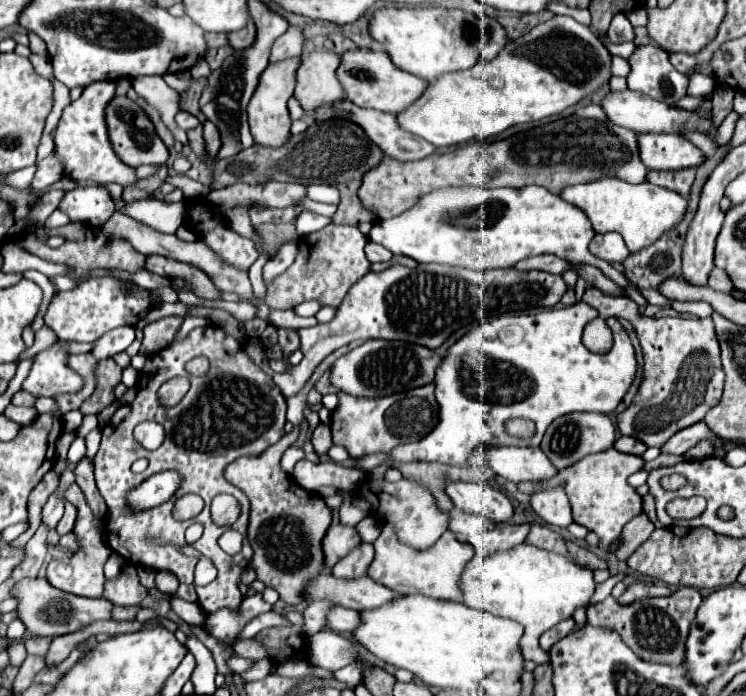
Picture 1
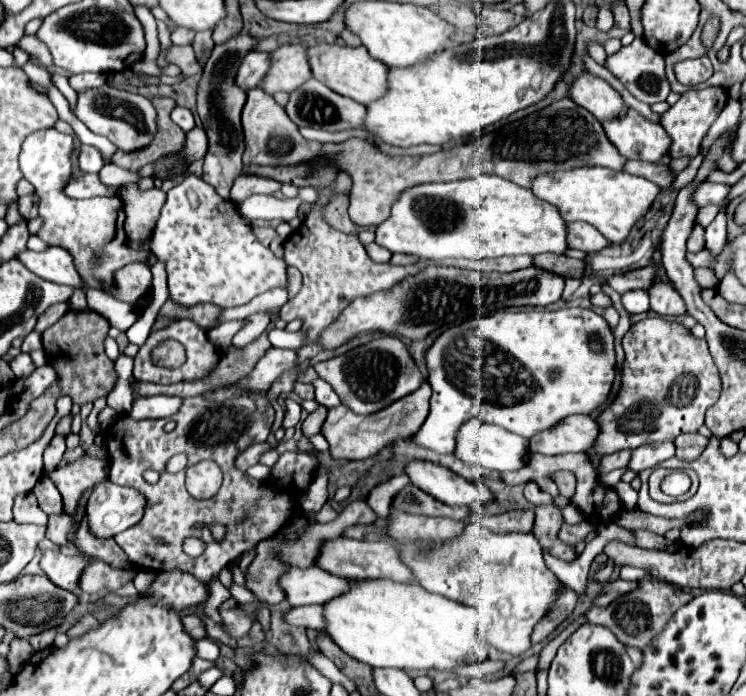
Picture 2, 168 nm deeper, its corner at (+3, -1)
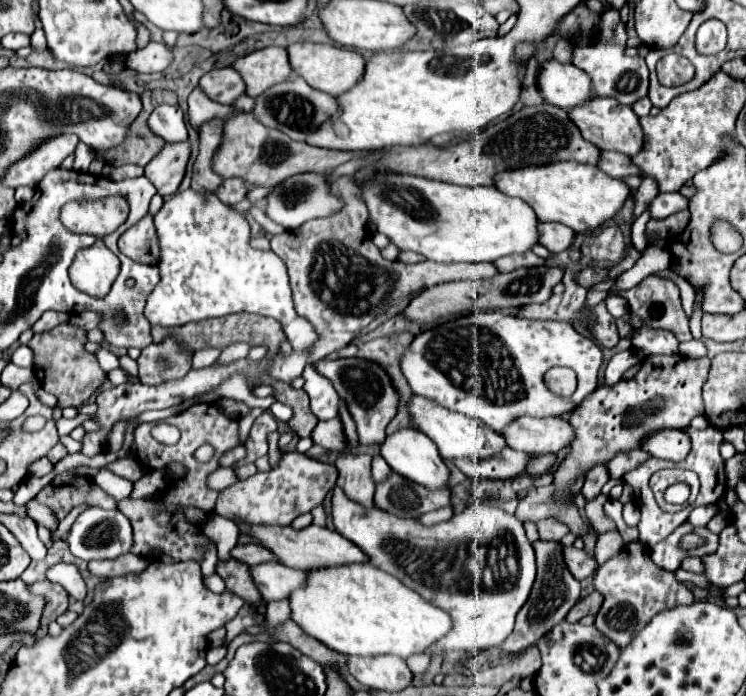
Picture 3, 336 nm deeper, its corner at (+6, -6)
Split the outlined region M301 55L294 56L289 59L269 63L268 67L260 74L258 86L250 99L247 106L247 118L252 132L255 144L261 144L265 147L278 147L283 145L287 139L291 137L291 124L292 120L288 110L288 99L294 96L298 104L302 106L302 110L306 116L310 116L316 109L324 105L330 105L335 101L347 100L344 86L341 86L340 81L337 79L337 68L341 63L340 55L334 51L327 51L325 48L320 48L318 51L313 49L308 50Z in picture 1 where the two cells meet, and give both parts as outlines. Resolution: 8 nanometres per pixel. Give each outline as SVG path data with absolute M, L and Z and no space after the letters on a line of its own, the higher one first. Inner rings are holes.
M325 48L308 51L308 55L307 51L303 53L300 68L297 68L293 95L306 116L310 116L324 105L347 100L344 86L341 86L337 79L340 55Z
M303 53L289 59L269 63L260 74L258 86L247 106L247 118L255 144L265 147L278 147L291 137L292 120L288 110L288 99L294 95L296 72L300 68Z

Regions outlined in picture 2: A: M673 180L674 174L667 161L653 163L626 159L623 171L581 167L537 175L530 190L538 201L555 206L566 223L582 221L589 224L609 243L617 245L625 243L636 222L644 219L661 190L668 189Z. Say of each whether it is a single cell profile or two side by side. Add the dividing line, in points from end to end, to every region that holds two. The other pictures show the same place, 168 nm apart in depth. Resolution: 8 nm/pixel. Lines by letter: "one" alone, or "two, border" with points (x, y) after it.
A: two, border (623, 171), (645, 177), (661, 189)

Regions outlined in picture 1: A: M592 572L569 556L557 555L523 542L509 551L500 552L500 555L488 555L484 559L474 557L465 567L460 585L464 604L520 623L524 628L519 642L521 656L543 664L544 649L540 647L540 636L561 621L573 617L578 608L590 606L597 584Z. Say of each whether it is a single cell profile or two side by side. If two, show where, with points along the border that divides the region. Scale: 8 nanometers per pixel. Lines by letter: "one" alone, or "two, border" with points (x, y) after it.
A: one

